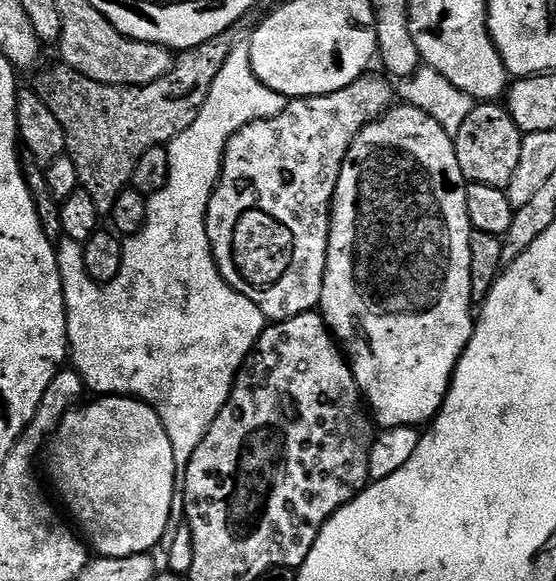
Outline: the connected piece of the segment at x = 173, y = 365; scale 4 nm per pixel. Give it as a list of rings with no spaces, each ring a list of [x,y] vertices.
[[[241,43],[236,45],[234,51],[230,51],[230,59],[226,59],[222,71],[218,71],[218,79],[214,79],[214,87],[210,87],[210,95],[206,95],[206,103],[202,107],[202,111],[198,111],[198,119],[194,119],[194,123],[190,123],[190,127],[186,127],[186,131],[182,131],[182,135],[178,135],[174,140],[168,142],[166,148],[170,155],[170,179],[166,183],[166,187],[162,187],[162,191],[158,191],[153,197],[148,198],[146,223],[137,233],[131,234],[124,241],[122,271],[118,271],[116,278],[108,285],[100,285],[97,281],[90,279],[90,275],[84,266],[84,246],[81,242],[64,239],[56,245],[58,271],[62,279],[64,302],[66,303],[71,368],[75,369],[76,374],[83,379],[85,390],[92,392],[93,389],[96,395],[135,397],[137,401],[145,401],[158,415],[158,419],[162,419],[162,427],[166,427],[166,435],[170,435],[170,447],[174,447],[176,468],[180,470],[174,479],[174,503],[172,504],[173,514],[180,519],[183,519],[186,515],[186,475],[182,471],[190,463],[194,451],[198,451],[198,443],[202,443],[202,439],[206,439],[206,431],[210,431],[214,419],[218,419],[218,411],[222,411],[222,407],[228,402],[228,397],[232,394],[232,386],[236,383],[240,368],[252,354],[256,340],[264,334],[266,328],[266,318],[262,315],[262,311],[250,299],[246,299],[246,295],[242,295],[234,287],[230,287],[220,273],[220,268],[216,265],[206,231],[208,204],[220,178],[220,169],[224,166],[224,152],[228,146],[228,140],[238,130],[250,123],[261,121],[267,117],[277,117],[288,105],[288,102],[289,98],[283,97],[281,93],[270,87],[266,87],[266,83],[262,83],[258,75],[254,73],[251,44]]]

